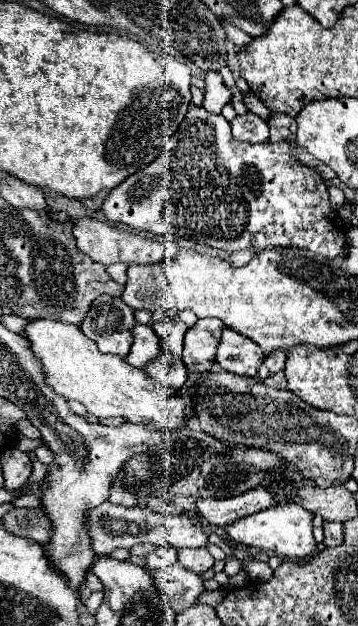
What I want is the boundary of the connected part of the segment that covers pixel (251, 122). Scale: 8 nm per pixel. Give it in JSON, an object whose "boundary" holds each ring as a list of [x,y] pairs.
{"boundary":[[[244,114],[237,115],[234,120],[232,120],[232,136],[236,140],[246,140],[246,142],[252,142],[256,144],[258,140],[264,142],[266,140],[266,122],[256,116],[256,114]]]}

